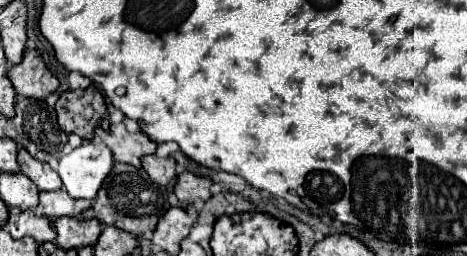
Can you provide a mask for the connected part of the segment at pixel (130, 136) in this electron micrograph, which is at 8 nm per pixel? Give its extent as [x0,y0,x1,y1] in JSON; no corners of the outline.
[96,124,156,168]

